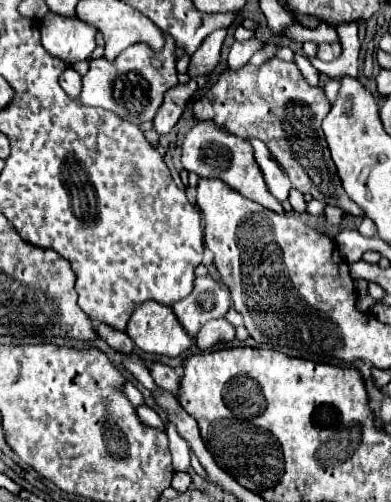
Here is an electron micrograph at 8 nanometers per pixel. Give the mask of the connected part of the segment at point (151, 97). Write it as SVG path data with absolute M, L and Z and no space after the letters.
M166 35L166 47L160 53L154 53L148 45L138 43L128 47L126 51L120 53L120 59L116 63L108 63L104 57L102 59L92 59L90 61L90 71L82 77L84 87L80 101L84 105L92 107L102 107L108 111L114 111L122 119L130 123L146 123L152 121L156 111L160 109L162 97L170 87L178 85L176 77L176 59L174 59L176 47L172 47L172 39Z

